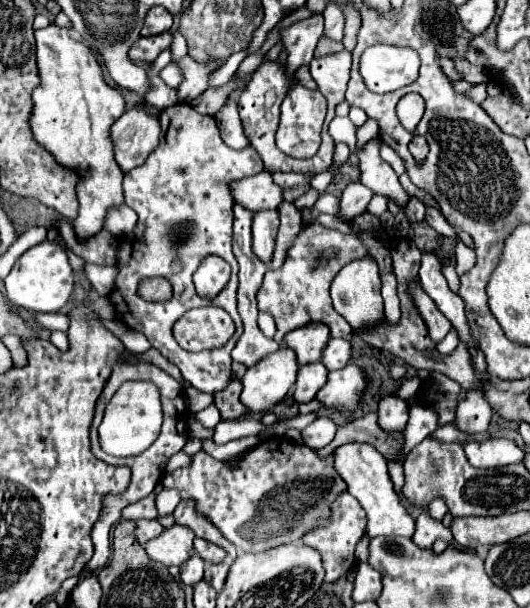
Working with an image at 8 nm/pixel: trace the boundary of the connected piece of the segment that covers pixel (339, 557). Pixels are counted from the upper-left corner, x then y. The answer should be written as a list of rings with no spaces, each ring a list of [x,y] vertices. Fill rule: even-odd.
[[[342,492],[330,506],[328,524],[322,528],[310,530],[302,536],[302,544],[318,550],[322,556],[322,564],[326,570],[324,582],[336,582],[338,578],[350,574],[358,566],[354,550],[356,550],[356,544],[360,542],[360,538],[364,536],[364,532],[366,532],[366,512],[362,510],[362,506],[358,506],[358,502],[348,492]]]

